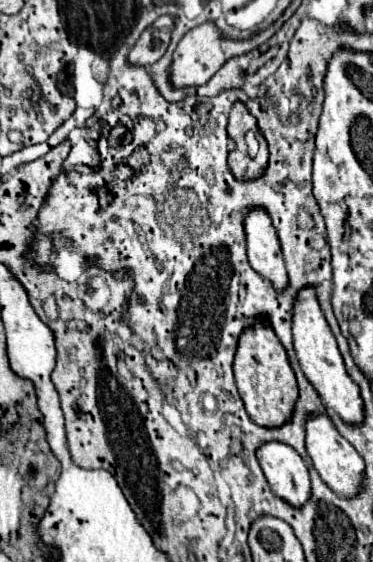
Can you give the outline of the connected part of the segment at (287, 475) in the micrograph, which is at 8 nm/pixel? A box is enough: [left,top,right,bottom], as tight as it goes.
[256,440,308,506]

